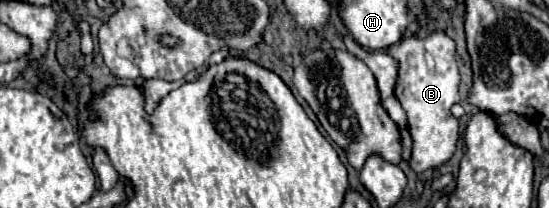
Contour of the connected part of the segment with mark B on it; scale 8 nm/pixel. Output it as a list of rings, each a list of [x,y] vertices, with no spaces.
[[[433,33],[427,37],[401,39],[399,45],[391,45],[387,53],[399,61],[395,97],[409,117],[407,129],[413,139],[413,155],[409,165],[415,173],[437,169],[453,157],[459,139],[459,123],[449,111],[451,105],[459,103],[459,69],[455,43],[445,33]]]

